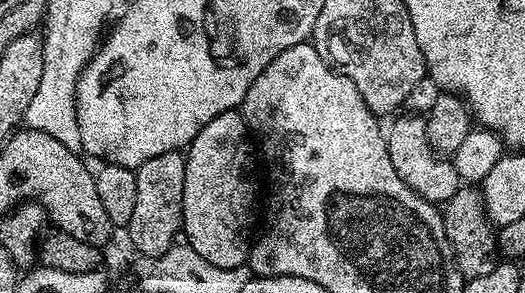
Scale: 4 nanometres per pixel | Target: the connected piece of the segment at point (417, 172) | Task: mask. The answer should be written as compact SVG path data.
M400 113L392 121L389 127L387 124L386 138L390 161L394 161L394 169L398 177L402 177L402 181L406 181L406 185L410 185L410 189L414 189L414 193L418 193L426 201L437 205L450 201L450 197L458 193L462 180L455 171L453 160L441 157L433 151L426 137L426 125L423 118L416 113Z

